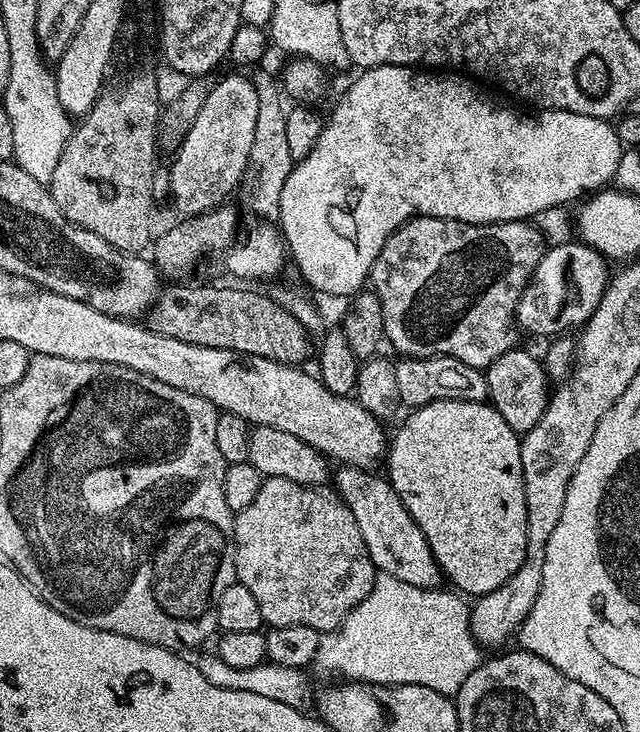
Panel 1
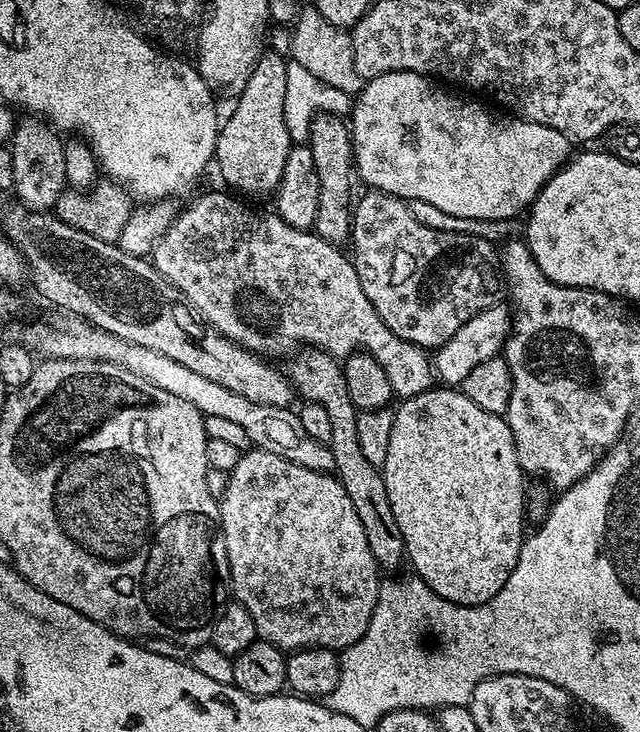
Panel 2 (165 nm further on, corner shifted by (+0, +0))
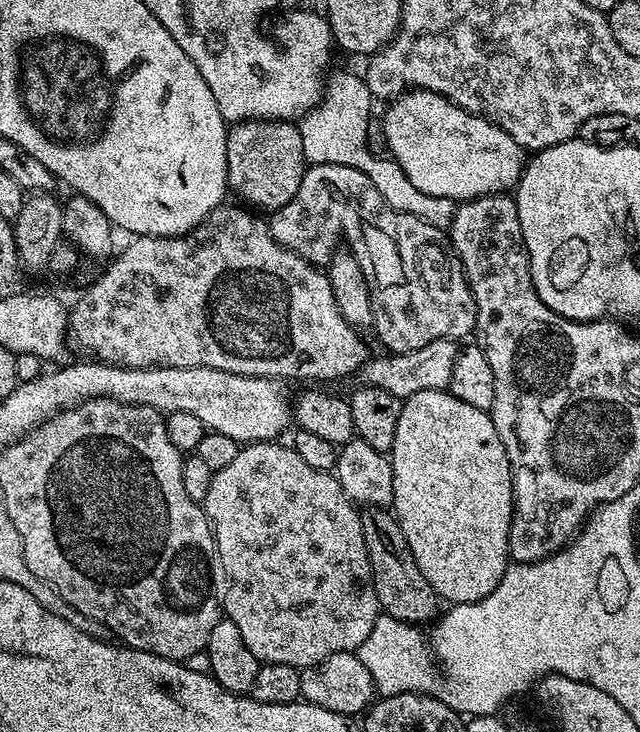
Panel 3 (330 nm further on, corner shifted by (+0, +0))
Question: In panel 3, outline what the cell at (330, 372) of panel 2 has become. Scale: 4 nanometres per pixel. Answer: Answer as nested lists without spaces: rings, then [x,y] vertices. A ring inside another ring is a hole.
[[[368,506],[363,509],[360,521],[374,578],[374,594],[378,594],[381,613],[415,624],[420,620],[431,621],[437,615],[436,591],[430,582],[426,582],[426,578],[422,578],[422,570],[418,570],[418,562],[414,562],[414,554],[410,554],[410,542],[406,542],[406,534],[402,534],[402,526],[396,521],[395,515],[388,508]]]

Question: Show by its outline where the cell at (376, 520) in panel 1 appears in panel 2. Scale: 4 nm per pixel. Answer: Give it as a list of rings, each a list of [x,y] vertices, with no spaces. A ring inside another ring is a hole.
[[[68,318],[65,324],[28,324],[24,328],[22,343],[25,348],[35,350],[44,358],[101,360],[110,362],[114,366],[122,366],[130,370],[130,374],[138,374],[138,378],[146,378],[146,382],[154,382],[154,386],[170,390],[170,394],[175,394],[178,398],[186,398],[186,402],[190,402],[205,416],[227,418],[229,422],[242,426],[249,441],[257,448],[266,450],[270,454],[278,454],[278,458],[298,462],[298,466],[306,466],[306,470],[326,473],[333,471],[331,450],[326,444],[306,434],[306,429],[300,421],[299,411],[291,407],[266,406],[250,402],[250,398],[242,398],[242,394],[234,394],[234,390],[226,390],[226,386],[218,386],[218,382],[210,382],[210,378],[194,374],[194,370],[174,362],[174,358],[166,358],[166,354],[158,354],[158,350],[150,350],[134,342],[126,342],[106,330],[95,328],[86,320]]]

